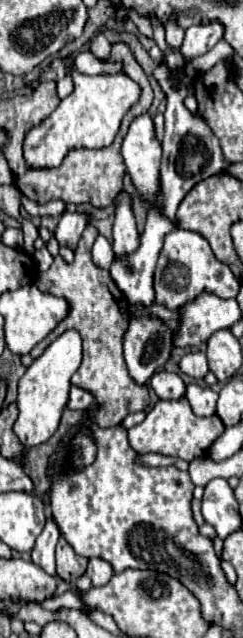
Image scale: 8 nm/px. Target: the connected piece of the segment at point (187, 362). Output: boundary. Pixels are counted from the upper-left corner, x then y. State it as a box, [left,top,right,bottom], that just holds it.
[179,351,209,379]

